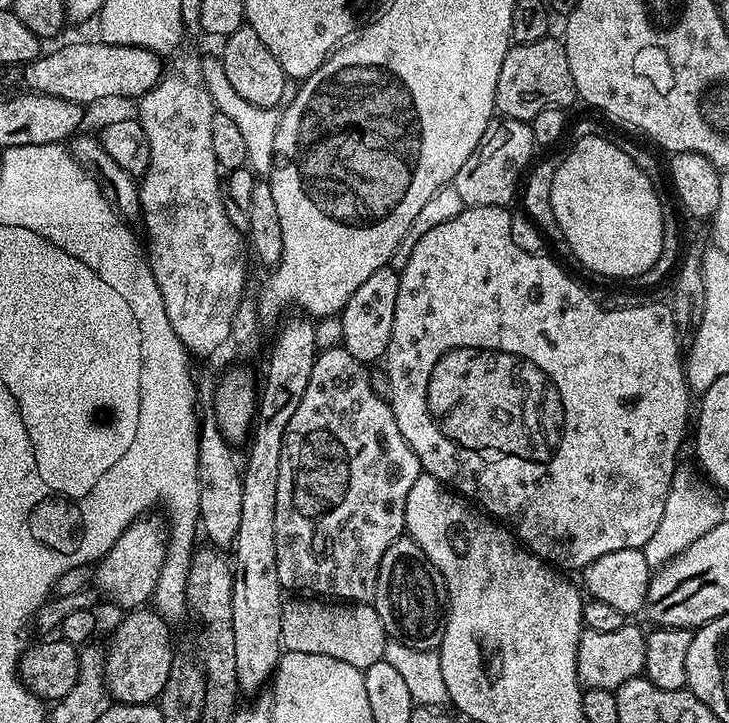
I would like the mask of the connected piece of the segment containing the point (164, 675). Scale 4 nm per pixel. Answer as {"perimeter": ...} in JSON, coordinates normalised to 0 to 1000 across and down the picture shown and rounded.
{"perimeter":[[[196,841],[174,848],[156,877],[156,891],[148,899],[147,949],[150,964],[165,974],[195,975],[215,970],[233,938],[233,927],[241,917],[236,891],[235,864],[211,844]]]}

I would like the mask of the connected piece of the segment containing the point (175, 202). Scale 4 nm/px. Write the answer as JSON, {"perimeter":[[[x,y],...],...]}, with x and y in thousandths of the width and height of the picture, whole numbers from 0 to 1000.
{"perimeter":[[[236,100],[224,107],[218,116],[204,124],[199,133],[191,134],[192,156],[189,165],[206,202],[206,221],[203,234],[196,243],[191,245],[189,259],[192,261],[192,299],[198,304],[198,321],[203,325],[200,332],[200,353],[203,367],[209,369],[211,390],[217,390],[217,401],[222,407],[222,418],[228,423],[228,440],[233,440],[233,451],[239,451],[239,462],[252,474],[254,481],[265,494],[285,492],[289,487],[296,487],[307,474],[318,470],[318,447],[321,434],[326,429],[331,416],[337,412],[335,404],[335,390],[340,385],[340,365],[335,361],[337,354],[337,337],[332,331],[332,324],[317,311],[316,302],[311,300],[307,289],[309,267],[305,264],[305,234],[296,225],[294,207],[289,205],[289,165],[294,163],[298,152],[291,144],[288,130],[280,122],[273,104],[258,100]]]}

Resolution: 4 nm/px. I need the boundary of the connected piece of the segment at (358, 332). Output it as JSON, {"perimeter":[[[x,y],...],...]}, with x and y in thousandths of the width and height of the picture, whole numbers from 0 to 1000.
{"perimeter":[[[534,368],[513,373],[486,407],[480,407],[480,418],[475,418],[465,440],[469,445],[471,480],[492,503],[510,506],[510,502],[525,499],[535,479],[535,456],[540,456],[540,423],[546,419],[546,390],[549,379]]]}

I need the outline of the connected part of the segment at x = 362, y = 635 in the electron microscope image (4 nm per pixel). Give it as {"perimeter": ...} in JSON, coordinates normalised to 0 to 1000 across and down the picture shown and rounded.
{"perimeter":[[[401,827],[390,838],[387,849],[385,892],[409,905],[442,905],[447,910],[464,910],[475,921],[491,925],[513,921],[527,911],[527,892],[535,881],[519,855],[514,840],[505,833],[451,833],[444,827]]]}

